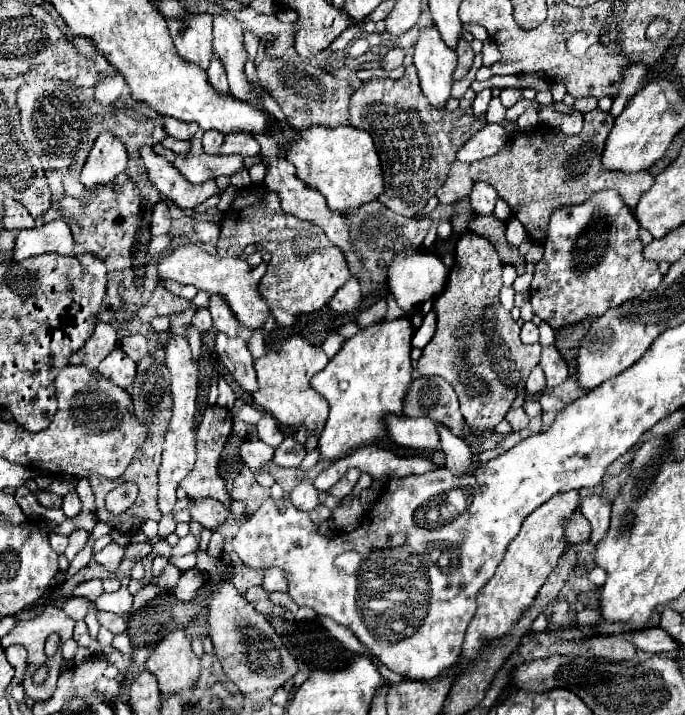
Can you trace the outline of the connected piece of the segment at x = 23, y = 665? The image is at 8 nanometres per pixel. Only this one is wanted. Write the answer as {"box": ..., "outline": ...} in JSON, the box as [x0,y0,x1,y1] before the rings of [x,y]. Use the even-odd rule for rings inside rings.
{"box":[5,646,27,676],"outline":[[[9,646],[5,654],[7,654],[7,660],[15,668],[15,676],[23,676],[27,670],[27,650],[23,646]]]}

